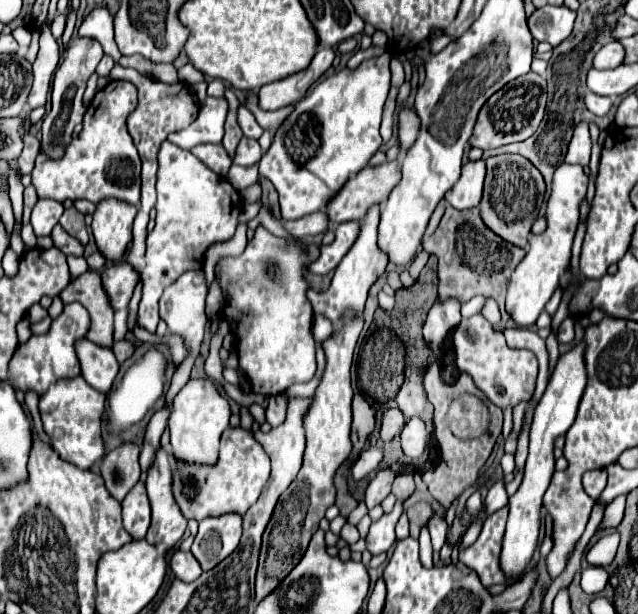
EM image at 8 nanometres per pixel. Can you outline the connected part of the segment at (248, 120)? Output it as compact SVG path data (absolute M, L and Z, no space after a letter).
M239 105L239 107L237 107L237 123L239 123L239 127L241 127L241 131L243 131L245 137L259 139L261 133L263 133L263 129L257 125L253 113L251 113L245 105Z

